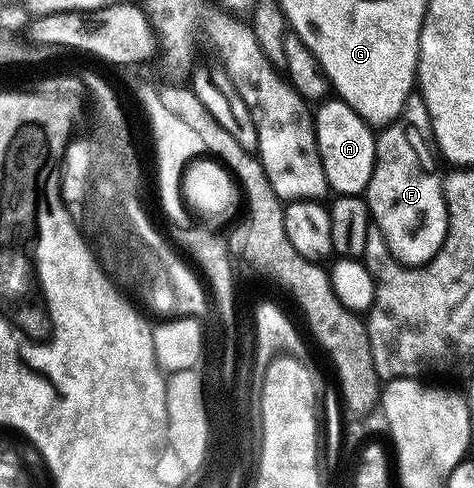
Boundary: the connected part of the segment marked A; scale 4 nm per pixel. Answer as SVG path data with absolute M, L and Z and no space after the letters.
M327 99L314 110L313 120L317 147L321 155L321 167L325 167L325 179L332 194L354 197L366 190L375 166L375 138L372 126L366 125L349 107L338 99Z

